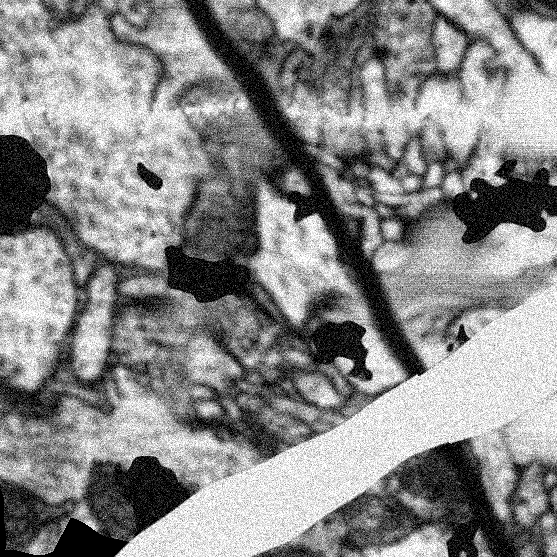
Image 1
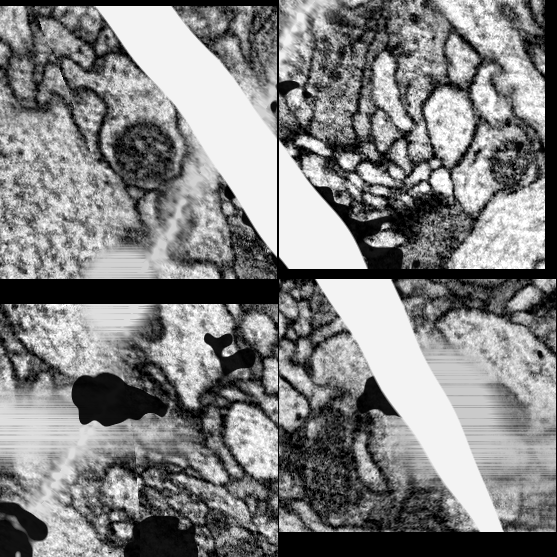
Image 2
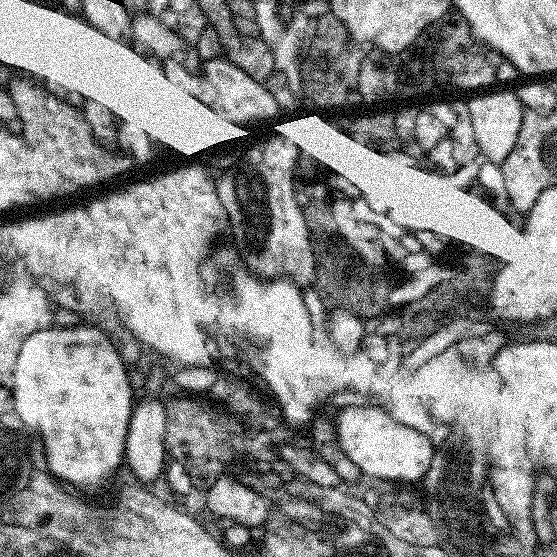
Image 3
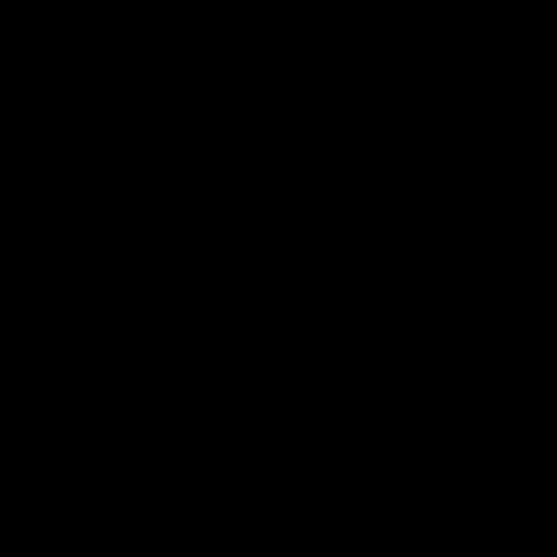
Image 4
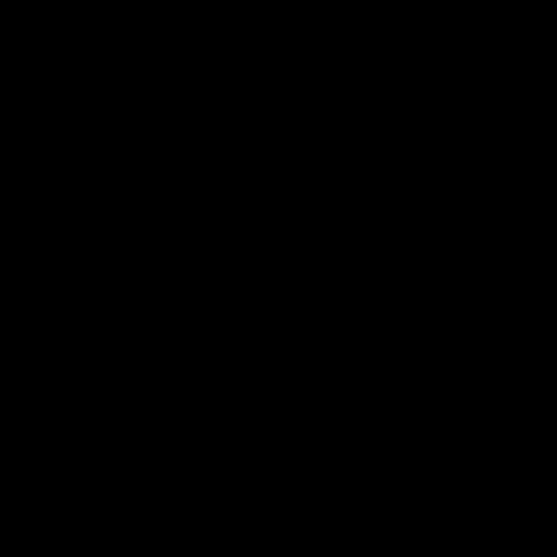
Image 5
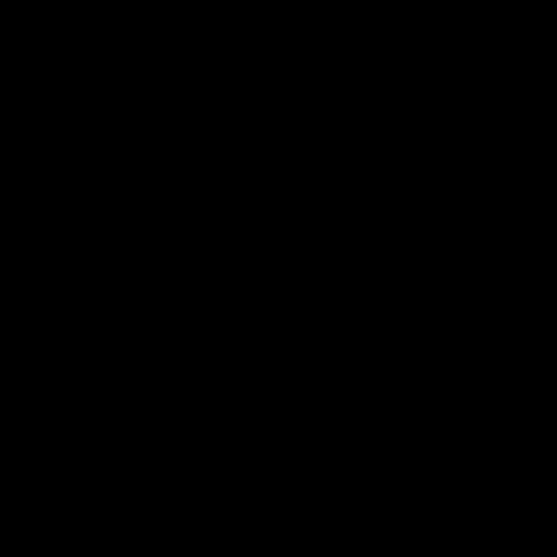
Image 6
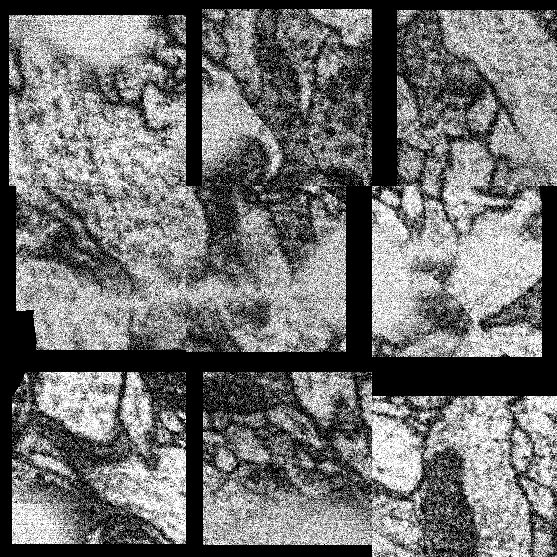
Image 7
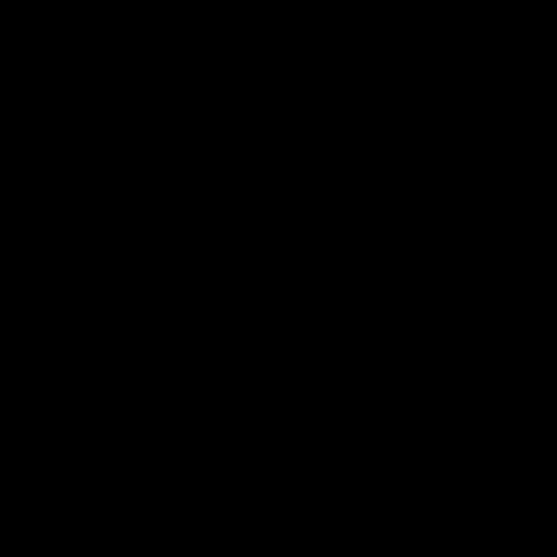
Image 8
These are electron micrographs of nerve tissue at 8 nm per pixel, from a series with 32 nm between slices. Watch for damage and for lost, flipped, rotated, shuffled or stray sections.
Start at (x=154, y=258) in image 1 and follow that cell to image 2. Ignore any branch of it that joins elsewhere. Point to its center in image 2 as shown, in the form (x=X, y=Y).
(x=27, y=193)

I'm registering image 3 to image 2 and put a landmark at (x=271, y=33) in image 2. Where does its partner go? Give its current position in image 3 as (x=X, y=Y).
(x=315, y=59)

